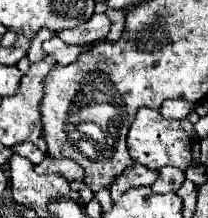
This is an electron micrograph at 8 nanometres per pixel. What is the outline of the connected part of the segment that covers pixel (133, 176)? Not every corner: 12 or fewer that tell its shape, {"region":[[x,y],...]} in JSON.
{"region":[[134,163],[118,175],[110,189],[112,201],[140,185],[152,185],[158,171]]}

